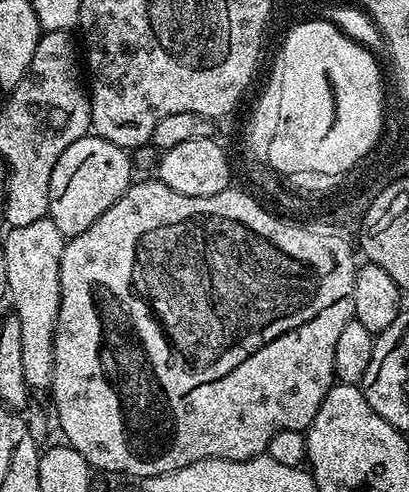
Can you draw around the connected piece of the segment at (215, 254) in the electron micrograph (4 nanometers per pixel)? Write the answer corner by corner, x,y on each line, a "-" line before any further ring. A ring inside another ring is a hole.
156,178
150,180
138,179
130,184
129,188
111,210
107,210
98,220
83,234
70,236
65,241
61,269
59,270
59,282
61,283
61,301
59,302
59,314
57,315
57,329
53,332
53,378
51,381
51,393
53,392
53,408
57,411
57,424
69,447
79,450
83,458
87,458
90,468
101,472
122,472
125,476
158,476
179,470
183,466
191,466
191,462
200,460
251,460
260,456
268,449
271,438
279,430
295,430
305,432
309,423
315,418
323,398
335,383
333,375
333,363
335,362
335,342
342,332
343,326
354,319
353,307
355,306
355,278
359,267
358,257
355,255
355,248
344,240
344,235
318,235
312,231
303,230
303,227
296,225
293,220
282,219
276,211
268,212
266,205
257,196
248,192
236,192
236,187
229,187
225,192
211,194
211,198
191,198
187,194
179,194
179,190
171,190

